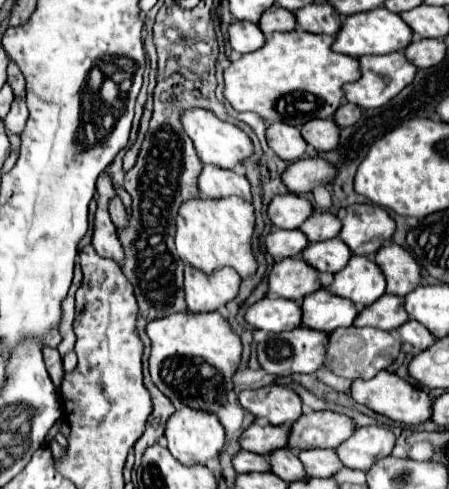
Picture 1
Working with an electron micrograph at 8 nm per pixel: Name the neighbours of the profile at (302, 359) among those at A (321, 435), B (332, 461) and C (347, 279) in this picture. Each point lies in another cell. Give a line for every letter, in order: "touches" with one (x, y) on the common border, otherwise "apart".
A: apart
B: apart
C: apart

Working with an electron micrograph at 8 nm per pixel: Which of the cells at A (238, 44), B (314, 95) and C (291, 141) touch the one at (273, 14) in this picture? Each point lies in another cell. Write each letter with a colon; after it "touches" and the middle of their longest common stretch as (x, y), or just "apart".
A: touches (261, 31)
B: touches (281, 31)
C: apart

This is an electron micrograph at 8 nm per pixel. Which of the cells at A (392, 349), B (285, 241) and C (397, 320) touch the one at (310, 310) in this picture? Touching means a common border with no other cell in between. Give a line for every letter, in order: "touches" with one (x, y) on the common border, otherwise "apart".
A: touches (340, 327)
B: apart
C: touches (356, 316)

